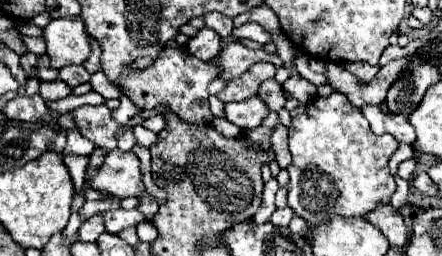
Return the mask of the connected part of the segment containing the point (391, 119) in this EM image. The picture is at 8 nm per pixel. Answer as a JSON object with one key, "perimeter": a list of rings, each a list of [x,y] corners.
{"perimeter":[[[363,106],[363,116],[369,120],[371,130],[375,134],[391,134],[399,144],[413,146],[415,142],[415,128],[409,124],[407,114],[393,114],[383,112],[379,106]]]}

